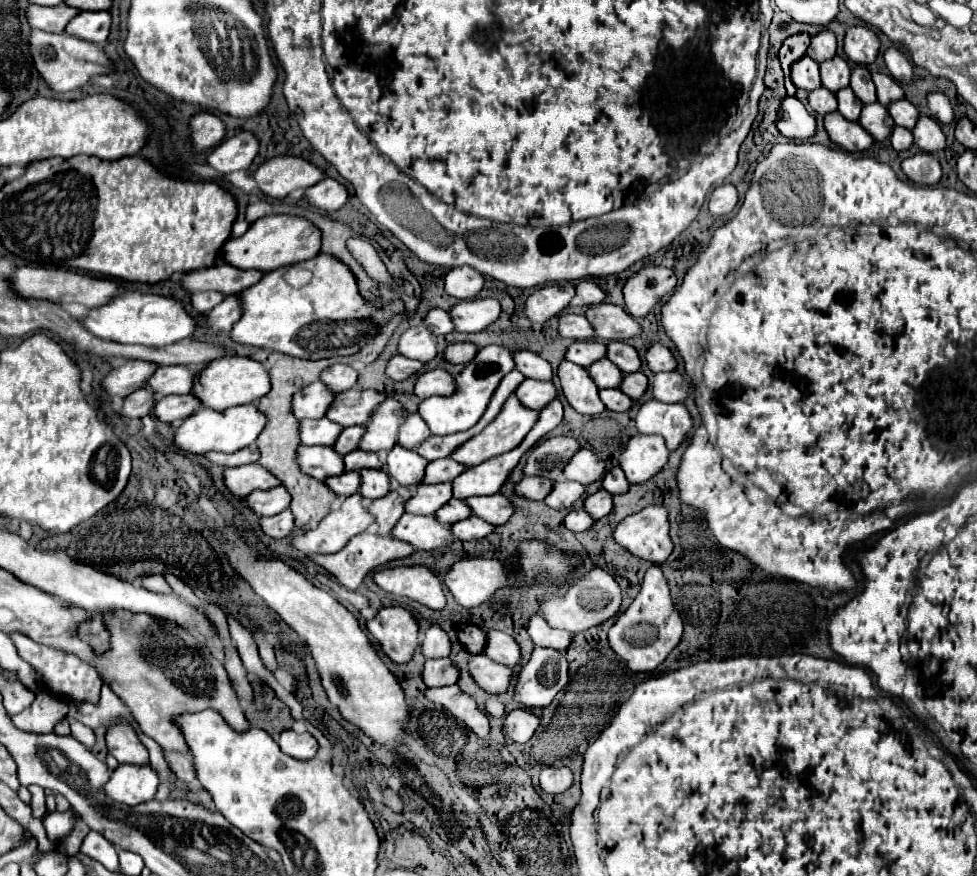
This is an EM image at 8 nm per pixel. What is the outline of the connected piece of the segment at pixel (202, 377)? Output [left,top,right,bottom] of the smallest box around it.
[190,357,270,411]

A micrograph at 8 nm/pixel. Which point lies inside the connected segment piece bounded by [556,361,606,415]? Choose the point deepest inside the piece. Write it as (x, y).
(579, 389)

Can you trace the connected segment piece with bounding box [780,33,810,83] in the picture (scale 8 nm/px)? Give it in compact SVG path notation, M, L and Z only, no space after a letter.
M796 33L782 43L780 63L782 63L782 69L786 71L788 83L790 83L790 63L794 63L794 59L800 59L806 53L808 45L810 45L810 35L808 33Z

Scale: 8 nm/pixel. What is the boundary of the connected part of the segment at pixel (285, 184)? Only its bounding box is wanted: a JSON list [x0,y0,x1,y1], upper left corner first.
[254,157,322,199]

